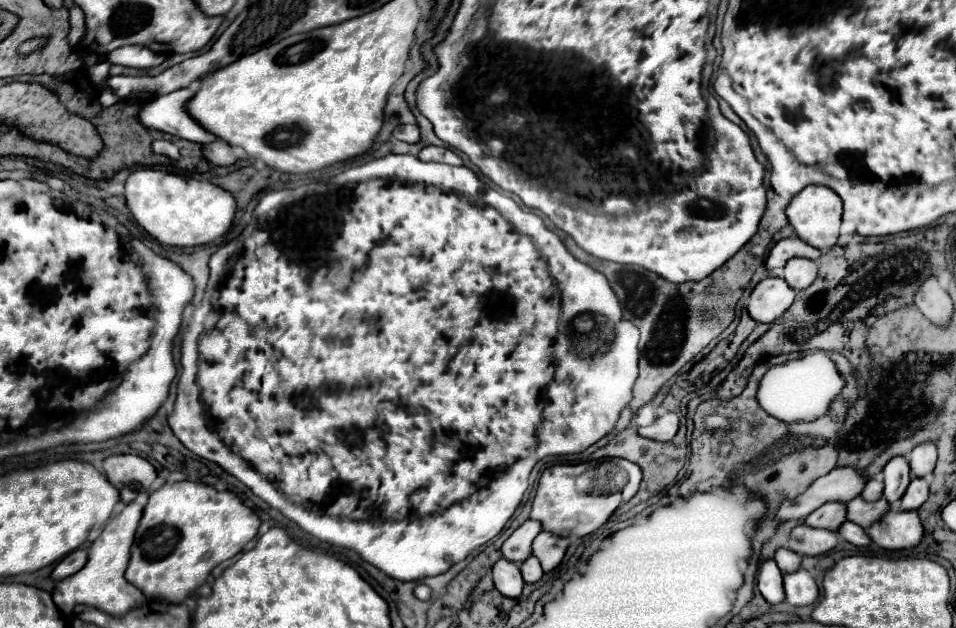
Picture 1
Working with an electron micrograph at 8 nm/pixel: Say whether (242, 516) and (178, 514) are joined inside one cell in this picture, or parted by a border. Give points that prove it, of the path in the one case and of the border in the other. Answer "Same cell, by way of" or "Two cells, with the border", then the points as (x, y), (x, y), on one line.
Same cell, by way of (200, 506), (175, 512)

